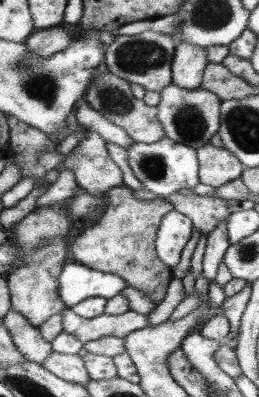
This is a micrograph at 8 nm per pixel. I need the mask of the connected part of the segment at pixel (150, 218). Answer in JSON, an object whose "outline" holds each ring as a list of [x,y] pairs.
{"outline":[[[111,187],[106,195],[104,213],[72,237],[68,249],[80,265],[116,274],[158,304],[163,300],[172,280],[172,268],[157,256],[156,234],[161,219],[173,212],[173,205],[161,197],[137,200],[128,187]]]}

